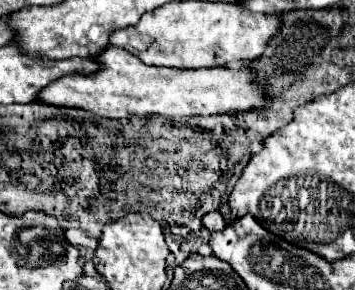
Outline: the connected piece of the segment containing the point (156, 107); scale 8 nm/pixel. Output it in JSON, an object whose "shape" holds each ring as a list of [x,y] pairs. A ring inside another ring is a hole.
{"shape":[[[107,46],[103,54],[95,56],[99,62],[99,74],[65,74],[47,86],[47,90],[39,92],[37,102],[55,104],[55,106],[71,106],[83,108],[95,116],[103,118],[123,118],[127,114],[163,114],[163,116],[211,116],[211,114],[229,114],[243,112],[251,108],[263,108],[263,90],[253,82],[251,74],[247,74],[245,66],[239,70],[227,68],[207,68],[207,70],[175,70],[165,66],[147,66],[131,52],[119,46]]]}

